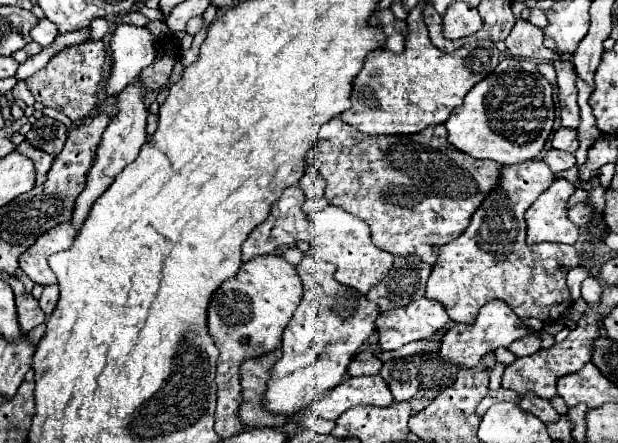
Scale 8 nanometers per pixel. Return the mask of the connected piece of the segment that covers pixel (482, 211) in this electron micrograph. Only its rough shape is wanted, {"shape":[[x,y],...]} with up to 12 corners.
{"shape":[[504,166],[440,248],[426,298],[472,324],[496,298],[522,320],[572,304],[576,246],[528,246],[524,212],[552,182]]}

